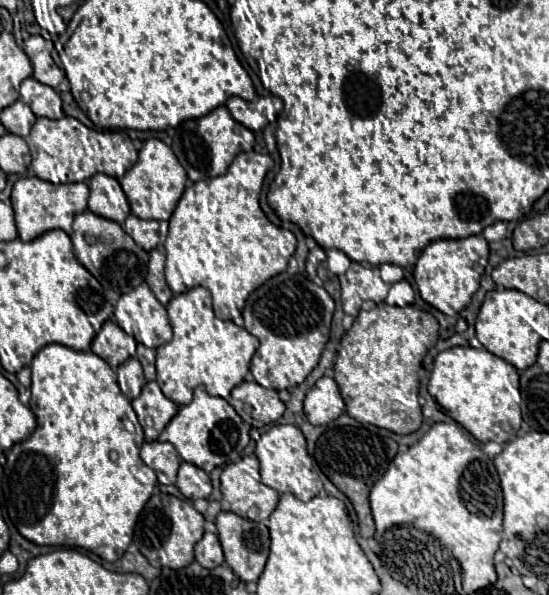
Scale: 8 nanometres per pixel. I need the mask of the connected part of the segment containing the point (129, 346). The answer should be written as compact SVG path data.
M108 319L94 337L92 351L102 357L112 369L116 369L120 363L136 355L136 341Z

